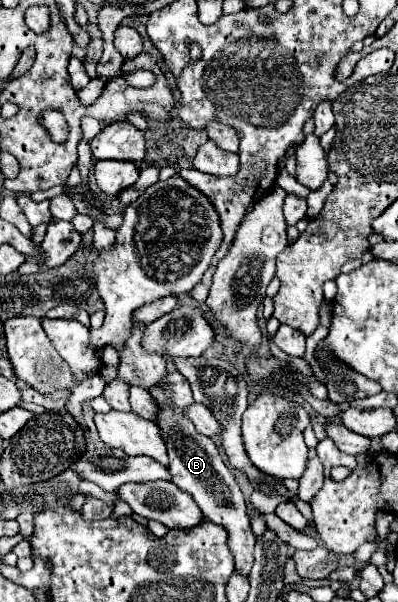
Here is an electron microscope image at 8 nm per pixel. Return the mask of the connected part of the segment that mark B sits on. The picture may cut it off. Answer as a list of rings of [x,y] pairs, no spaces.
[[[169,371],[169,375],[165,377],[165,385],[151,389],[151,395],[161,405],[161,419],[157,425],[161,427],[161,435],[165,439],[167,453],[169,453],[171,481],[177,487],[181,487],[193,495],[195,503],[201,507],[207,521],[223,525],[227,529],[229,549],[233,551],[233,557],[235,557],[235,569],[241,571],[243,575],[249,575],[251,565],[253,565],[255,535],[249,527],[245,499],[243,499],[243,493],[235,481],[235,475],[225,465],[217,445],[209,437],[199,435],[195,431],[193,423],[181,415],[183,409],[193,403],[193,395],[191,395],[191,387],[189,387],[187,379],[177,371]]]

